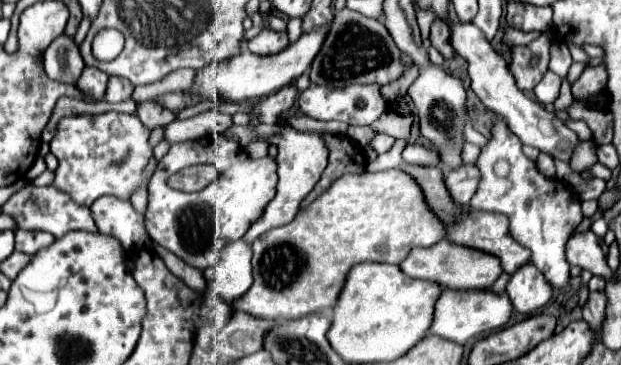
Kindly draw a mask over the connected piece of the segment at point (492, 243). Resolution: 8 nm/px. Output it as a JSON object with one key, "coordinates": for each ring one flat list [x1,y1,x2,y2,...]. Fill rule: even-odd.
{"coordinates":[[472,211,472,217,464,217,464,221,456,221,456,225,448,229,446,237,454,243,462,243,462,245,468,245,468,247,496,255,506,273,516,273,520,267,524,267,532,261,530,249,522,247,516,239,512,239,512,235,508,231,508,219,504,215,498,215,498,213]]}

